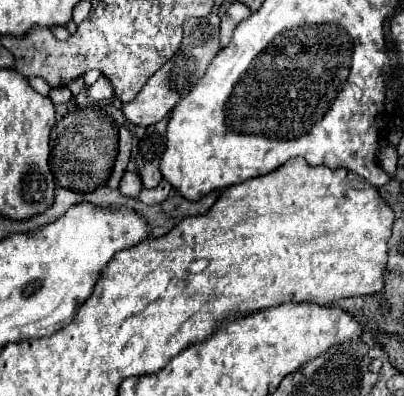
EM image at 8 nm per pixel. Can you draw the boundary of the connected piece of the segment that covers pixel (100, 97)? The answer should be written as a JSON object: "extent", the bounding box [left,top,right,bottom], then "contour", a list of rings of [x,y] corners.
{"extent":[86,77,114,103],"contour":[[[100,77],[94,85],[90,85],[90,87],[86,89],[86,97],[88,97],[92,103],[112,99],[112,97],[114,97],[114,91],[112,91],[110,81],[106,81],[106,77]]]}

